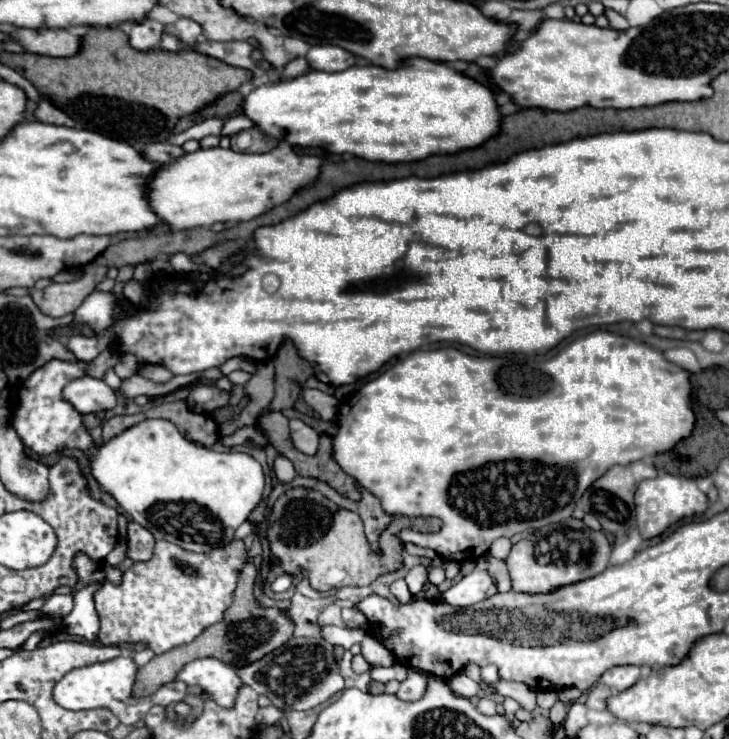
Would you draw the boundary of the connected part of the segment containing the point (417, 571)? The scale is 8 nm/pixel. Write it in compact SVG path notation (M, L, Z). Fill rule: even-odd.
M424 565L412 567L412 569L408 571L408 575L406 575L406 583L408 583L410 589L422 589L426 581L428 581L428 571L426 571Z

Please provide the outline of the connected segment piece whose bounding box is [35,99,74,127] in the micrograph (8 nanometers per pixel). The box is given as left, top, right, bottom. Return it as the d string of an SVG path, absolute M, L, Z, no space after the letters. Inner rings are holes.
M42 99L39 102L35 116L42 123L54 123L54 125L64 125L64 127L74 127L74 121L60 109L56 109L50 101Z

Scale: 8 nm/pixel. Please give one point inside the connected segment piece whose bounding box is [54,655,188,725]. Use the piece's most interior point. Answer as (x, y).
(109, 684)

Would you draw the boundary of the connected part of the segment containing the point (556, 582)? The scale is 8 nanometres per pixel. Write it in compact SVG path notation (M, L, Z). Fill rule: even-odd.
M578 519L538 529L532 537L516 543L506 559L512 577L512 589L522 593L548 593L560 585L570 585L602 573L608 567L610 543L602 531L592 531Z

